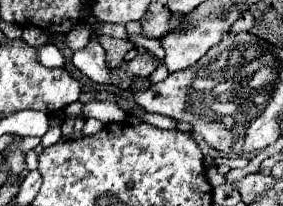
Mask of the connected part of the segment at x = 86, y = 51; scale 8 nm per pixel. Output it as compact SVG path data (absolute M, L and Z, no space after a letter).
M90 40L86 48L78 50L72 54L72 64L84 74L88 76L92 82L96 84L106 84L106 86L116 86L118 78L110 72L110 68L106 66L106 58L104 58L104 48L100 46L100 42Z

